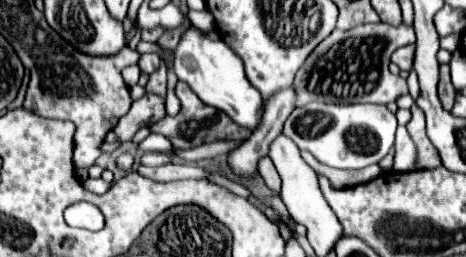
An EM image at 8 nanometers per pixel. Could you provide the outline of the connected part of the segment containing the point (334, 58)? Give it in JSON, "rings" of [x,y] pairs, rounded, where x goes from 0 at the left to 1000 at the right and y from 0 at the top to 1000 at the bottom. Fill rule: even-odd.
{"rings":[[[824,86],[811,93],[777,93],[751,117],[717,117],[700,156],[691,156],[674,202],[657,226],[631,304],[635,358],[635,420],[661,397],[700,397],[700,405],[755,405],[755,397],[798,397],[798,405],[833,405],[845,397],[858,366],[876,358],[871,311],[837,288],[833,249],[837,218],[850,187],[888,171],[888,109],[884,101],[833,101]]]}

